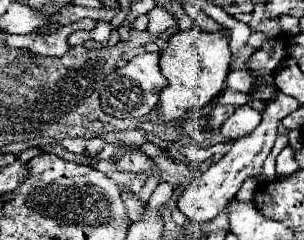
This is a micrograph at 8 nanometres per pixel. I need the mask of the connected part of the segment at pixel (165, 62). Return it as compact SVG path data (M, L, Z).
M200 25L178 31L168 39L166 49L160 55L160 71L168 79L168 85L160 93L160 119L164 123L176 123L192 111L202 111L206 103L222 91L232 59L228 41L230 39L224 33L210 33L200 29Z

